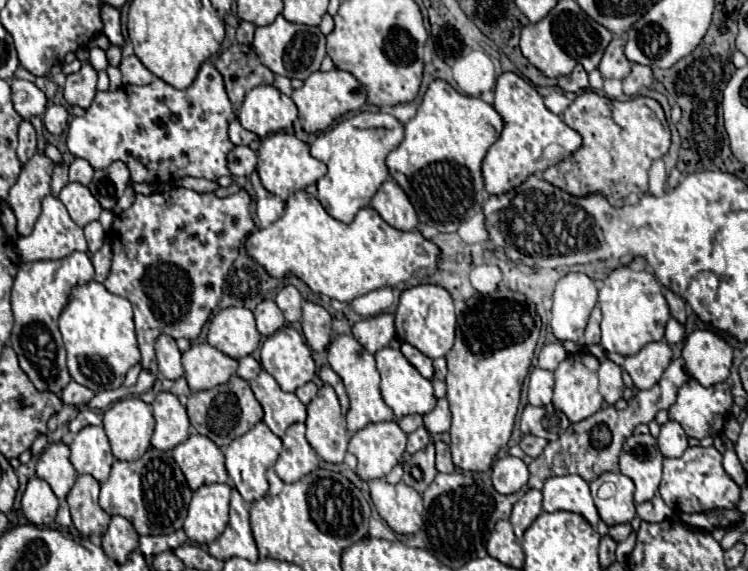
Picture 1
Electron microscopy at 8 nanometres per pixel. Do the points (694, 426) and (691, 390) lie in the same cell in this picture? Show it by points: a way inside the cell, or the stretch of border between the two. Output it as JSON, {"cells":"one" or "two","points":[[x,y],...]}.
{"cells":"one","points":[[694,406]]}

